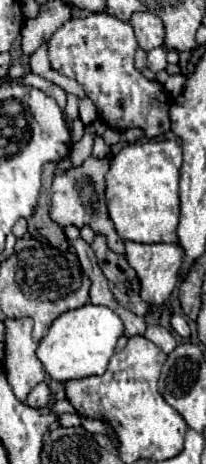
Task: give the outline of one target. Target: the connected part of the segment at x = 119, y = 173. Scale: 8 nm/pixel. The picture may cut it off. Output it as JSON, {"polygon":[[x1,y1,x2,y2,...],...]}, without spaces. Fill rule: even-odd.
{"polygon":[[141,140,127,144,113,160,105,176,107,180,107,208,109,216,115,222,115,230,121,240,141,242,141,244,173,244,177,242,177,224,179,224,179,170,183,164,181,146,175,140]]}

